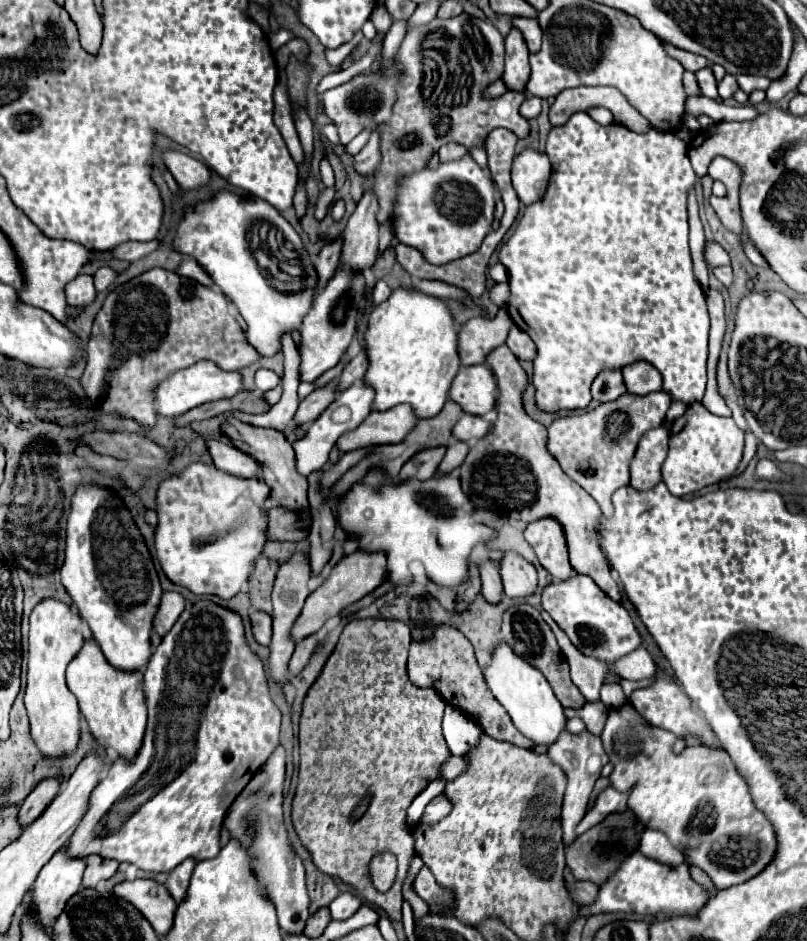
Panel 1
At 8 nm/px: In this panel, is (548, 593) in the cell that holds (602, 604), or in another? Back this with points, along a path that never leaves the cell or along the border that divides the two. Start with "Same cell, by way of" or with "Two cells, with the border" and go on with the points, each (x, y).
Same cell, by way of (575, 597)

